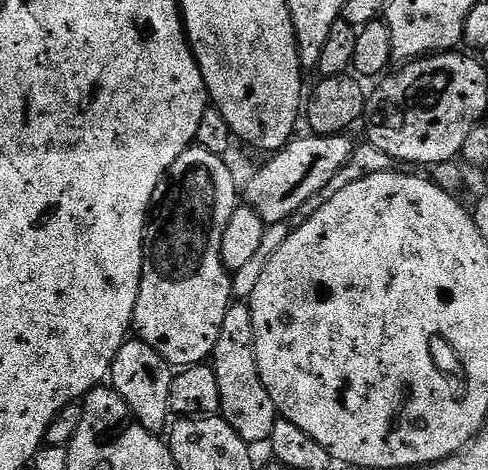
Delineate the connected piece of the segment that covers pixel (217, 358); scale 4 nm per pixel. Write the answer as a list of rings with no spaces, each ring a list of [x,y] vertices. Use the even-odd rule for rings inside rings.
[[[230,305],[227,316],[223,316],[223,328],[219,340],[213,349],[211,365],[219,380],[219,400],[221,401],[220,417],[225,419],[243,441],[250,444],[268,443],[279,415],[275,400],[267,392],[259,376],[257,357],[253,351],[253,325],[248,305]]]

